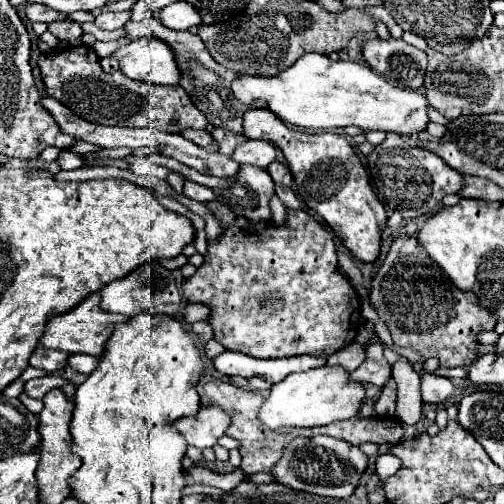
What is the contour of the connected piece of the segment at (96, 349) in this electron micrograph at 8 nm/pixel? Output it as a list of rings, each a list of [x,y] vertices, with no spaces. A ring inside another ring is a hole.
[[[92,293],[90,297],[86,297],[78,307],[74,307],[72,311],[54,317],[48,327],[44,337],[40,339],[42,347],[48,349],[58,349],[58,351],[66,351],[66,353],[86,353],[86,355],[102,355],[106,349],[108,339],[114,333],[114,325],[116,323],[126,323],[128,317],[124,315],[114,315],[114,313],[104,313],[100,309],[100,293]]]

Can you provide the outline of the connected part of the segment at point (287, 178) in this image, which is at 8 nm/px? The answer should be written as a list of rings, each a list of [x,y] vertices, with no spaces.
[[[274,161],[272,167],[268,167],[268,173],[270,177],[274,179],[274,183],[280,183],[280,185],[286,185],[286,187],[292,187],[294,179],[292,179],[292,173],[288,171],[286,165],[282,165],[280,161]]]

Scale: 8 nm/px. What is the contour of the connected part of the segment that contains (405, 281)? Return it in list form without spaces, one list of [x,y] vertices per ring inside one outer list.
[[[402,233],[400,237],[394,239],[390,253],[382,267],[378,269],[376,277],[372,279],[372,289],[370,289],[370,303],[380,315],[380,319],[388,325],[392,339],[400,347],[410,347],[414,351],[420,351],[424,359],[428,357],[438,357],[442,367],[466,367],[476,359],[478,353],[478,339],[476,335],[480,331],[490,331],[496,327],[496,317],[482,309],[478,305],[478,297],[474,293],[456,289],[456,285],[450,281],[446,273],[436,265],[436,261],[430,259],[430,255],[420,247],[418,239],[414,235]]]

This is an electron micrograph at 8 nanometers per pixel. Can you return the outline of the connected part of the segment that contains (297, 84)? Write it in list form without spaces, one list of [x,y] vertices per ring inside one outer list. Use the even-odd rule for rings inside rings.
[[[308,53],[276,77],[240,75],[232,83],[234,95],[242,103],[266,99],[268,109],[284,123],[304,129],[334,129],[356,125],[364,131],[392,131],[418,135],[426,131],[428,99],[412,89],[402,89],[376,75],[370,67],[356,61],[330,61],[326,55]]]

